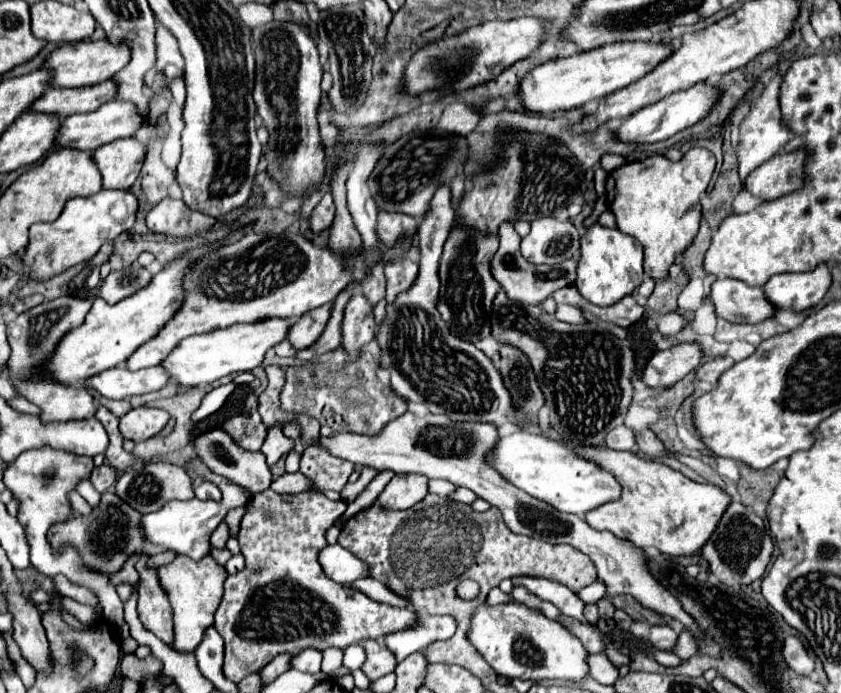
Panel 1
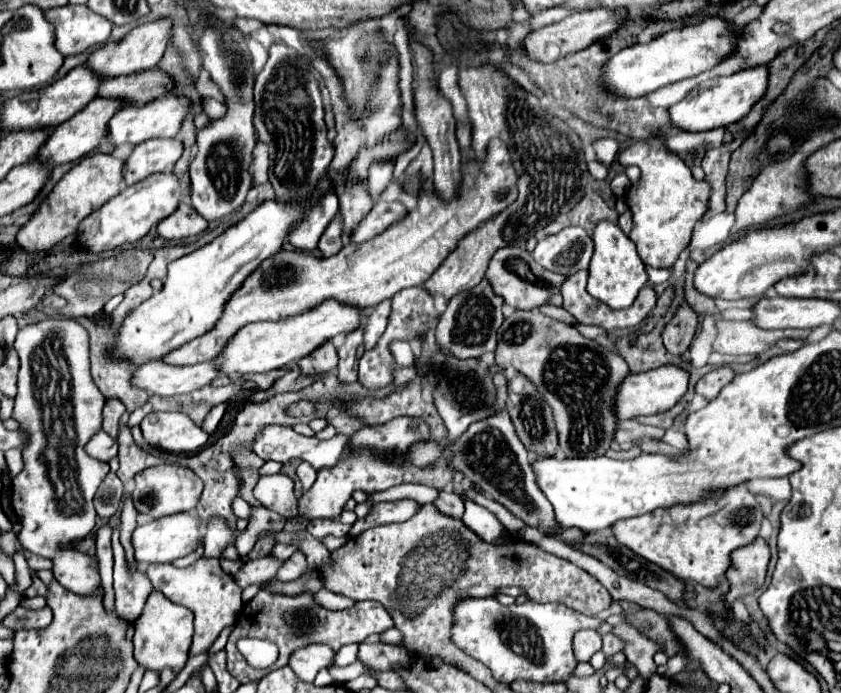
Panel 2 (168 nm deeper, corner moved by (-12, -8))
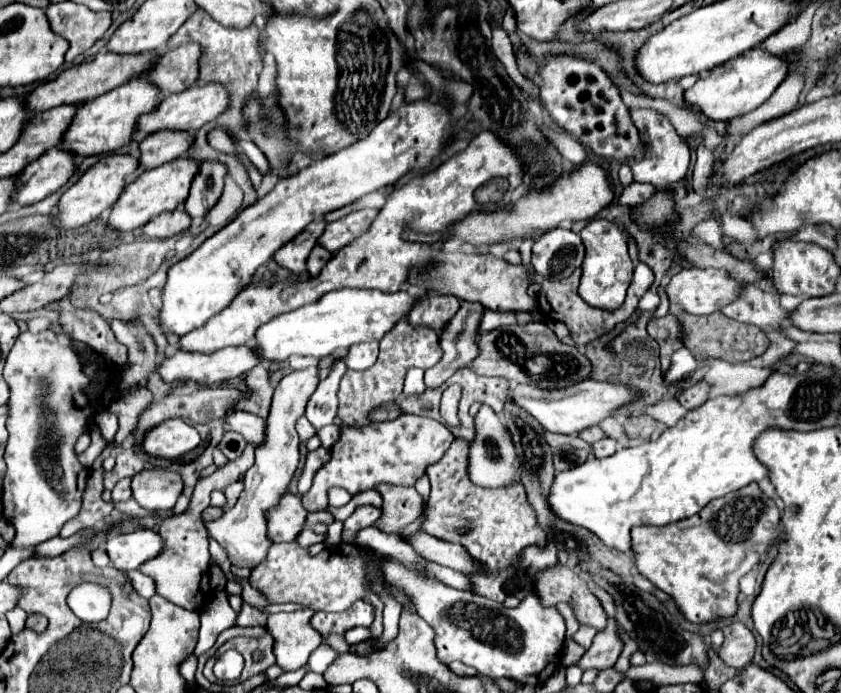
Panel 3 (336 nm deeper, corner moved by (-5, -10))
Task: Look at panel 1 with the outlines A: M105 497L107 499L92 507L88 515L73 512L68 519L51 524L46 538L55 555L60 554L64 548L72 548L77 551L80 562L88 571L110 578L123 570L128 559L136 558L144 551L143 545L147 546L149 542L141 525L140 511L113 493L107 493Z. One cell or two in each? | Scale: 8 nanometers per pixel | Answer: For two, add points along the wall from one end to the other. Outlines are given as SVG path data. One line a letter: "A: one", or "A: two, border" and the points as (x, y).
A: one

